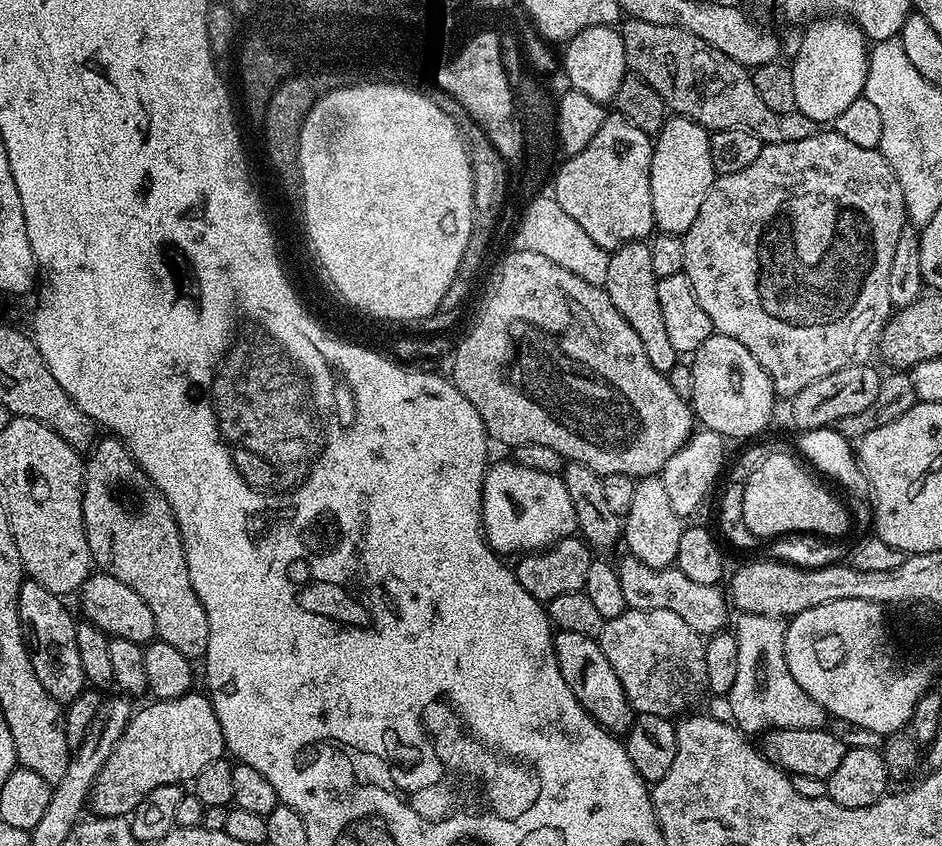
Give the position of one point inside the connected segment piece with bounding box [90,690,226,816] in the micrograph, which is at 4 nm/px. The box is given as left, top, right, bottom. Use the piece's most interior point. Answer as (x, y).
(169, 741)

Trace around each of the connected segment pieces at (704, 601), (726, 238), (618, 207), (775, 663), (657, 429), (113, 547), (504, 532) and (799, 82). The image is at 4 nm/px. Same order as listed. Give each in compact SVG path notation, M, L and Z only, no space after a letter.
M624 554L618 563L620 581L622 582L622 594L626 598L629 608L638 610L670 610L670 614L678 614L690 630L694 630L699 636L705 638L715 634L715 632L725 631L730 624L728 612L730 613L730 600L723 587L714 584L703 584L693 582L682 574L678 567L671 568L651 568L638 558L630 554Z
M818 130L810 138L802 138L802 142L763 145L758 158L754 158L746 170L717 176L706 194L706 202L702 202L702 210L698 210L698 218L694 218L694 226L683 233L686 250L683 273L694 290L694 298L698 298L698 306L702 306L710 317L713 329L719 335L734 338L734 342L742 342L742 346L746 346L746 350L758 358L762 370L766 370L777 397L791 398L798 394L798 390L806 390L810 382L818 382L818 378L834 374L834 370L846 370L855 364L867 364L873 359L871 356L877 351L882 330L894 312L890 294L886 294L886 281L898 238L902 238L902 230L908 223L902 186L890 162L886 162L880 151L849 142L834 130Z
M608 114L586 150L563 161L565 164L556 176L556 201L598 246L615 250L623 244L647 241L653 235L654 206L650 198L653 143L653 137L638 130L632 121Z
M739 613L735 617L732 631L738 642L737 677L726 703L731 721L745 735L754 736L756 732L777 728L814 730L827 725L824 707L806 694L790 672L785 656L786 628L787 623L777 616Z
M530 250L521 252L509 251L508 257L503 257L499 264L503 267L503 277L500 280L499 291L491 296L490 302L482 310L482 318L478 326L471 331L471 337L466 339L460 355L456 361L456 386L466 396L467 401L478 410L478 418L482 418L484 429L493 441L500 444L537 444L538 446L550 446L550 450L558 450L558 454L574 463L583 463L601 478L610 474L626 474L633 478L654 476L664 471L666 462L674 458L678 449L687 442L694 431L694 413L689 401L675 392L674 386L670 386L667 375L654 366L650 366L650 358L646 358L646 349L638 334L614 310L614 302L610 302L607 292L599 284L582 282L578 274L570 274L570 270L562 270L550 258L542 258L542 254L530 254Z
M97 439L84 466L82 514L95 567L130 586L150 606L159 639L170 642L188 660L199 661L208 649L210 626L190 582L182 534L170 502L150 482L124 442L107 439Z
M508 460L501 464L489 463L488 471L484 473L484 537L488 539L493 552L504 558L539 552L541 548L549 548L563 536L573 535L577 531L574 502L570 502L569 491L561 477Z
M840 14L817 18L811 21L803 32L804 37L800 40L796 61L791 61L790 64L794 78L794 94L798 98L813 96L816 101L811 104L810 101L801 99L798 108L814 121L831 121L863 93L870 44L862 29L851 18Z

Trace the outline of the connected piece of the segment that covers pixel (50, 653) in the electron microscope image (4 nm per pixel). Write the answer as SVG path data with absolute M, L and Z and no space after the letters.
M25 579L20 587L18 614L30 662L34 665L34 674L38 674L38 682L46 686L49 694L61 702L78 698L78 694L86 687L82 658L78 658L78 642L74 639L77 621L72 620L64 604L67 603L61 597L50 594L46 586L38 586L38 582L33 580Z

